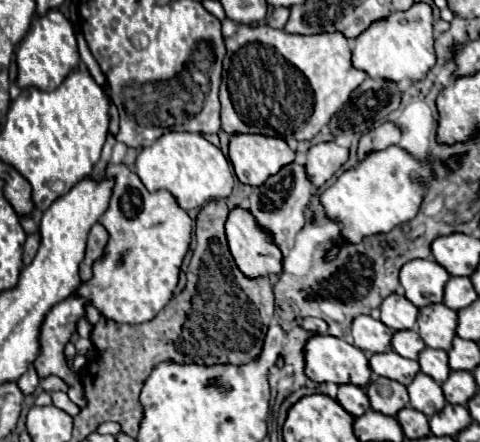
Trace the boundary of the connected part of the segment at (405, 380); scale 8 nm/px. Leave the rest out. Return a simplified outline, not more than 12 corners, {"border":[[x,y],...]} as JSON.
{"border":[[396,352],[370,356],[374,374],[404,386],[420,372],[416,360]]}

